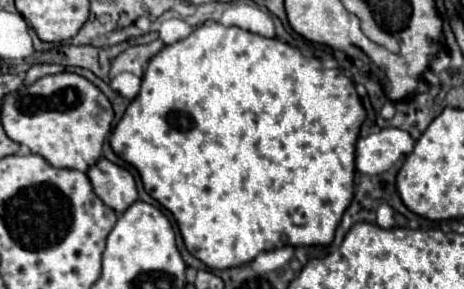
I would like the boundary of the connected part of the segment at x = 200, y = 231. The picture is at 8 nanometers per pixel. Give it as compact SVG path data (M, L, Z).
M206 22L194 28L188 38L164 46L150 60L142 76L140 92L126 108L122 120L116 124L110 136L110 146L116 156L138 170L144 190L174 216L188 252L202 260L208 268L226 270L250 264L260 252L284 246L328 246L332 242L334 230L340 224L340 218L350 206L354 194L354 144L358 140L364 118L366 110L360 102L360 96L356 94L354 84L340 70L322 68L316 58L304 58L298 48L288 46L278 38L262 38L238 26Z

